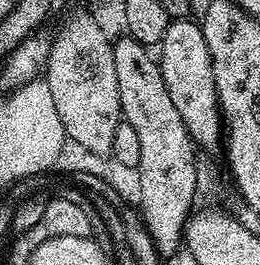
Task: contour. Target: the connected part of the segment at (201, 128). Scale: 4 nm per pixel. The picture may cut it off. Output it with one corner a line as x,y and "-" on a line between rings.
189,17
172,20
167,25
167,33
163,33
160,51
161,76
167,85
167,93
171,93
171,102
179,109
179,117
183,117
187,133
200,150
202,147
205,153
213,153
209,151
216,147
218,150
223,143
223,116
215,89
215,73
211,69
211,53
200,22

